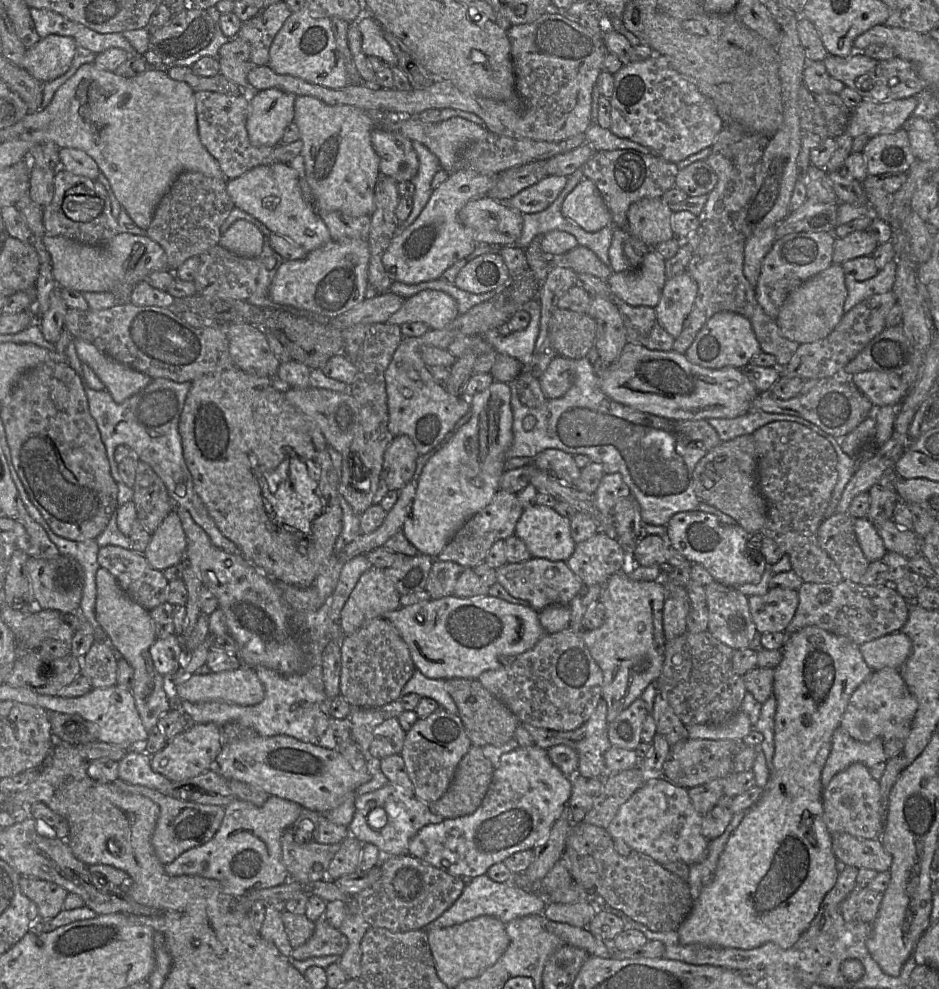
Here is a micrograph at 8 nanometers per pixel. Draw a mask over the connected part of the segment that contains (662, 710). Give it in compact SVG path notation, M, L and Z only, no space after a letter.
M659 691L655 696L651 714L655 720L657 733L663 735L670 746L689 738L685 725Z

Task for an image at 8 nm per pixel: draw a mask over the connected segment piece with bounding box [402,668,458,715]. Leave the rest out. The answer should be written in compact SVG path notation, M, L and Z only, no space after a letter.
M417 668L412 677L404 685L402 695L414 693L420 697L427 697L435 700L439 707L457 715L458 708L451 696L445 689L444 679L431 679L423 675Z

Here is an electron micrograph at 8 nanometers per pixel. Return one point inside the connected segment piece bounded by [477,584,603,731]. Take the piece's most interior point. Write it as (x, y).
(557, 684)

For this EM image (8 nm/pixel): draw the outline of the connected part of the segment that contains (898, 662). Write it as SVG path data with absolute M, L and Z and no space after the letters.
M903 632L885 635L860 645L861 655L872 671L885 667L899 669L912 651L912 641Z

